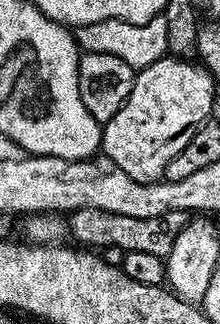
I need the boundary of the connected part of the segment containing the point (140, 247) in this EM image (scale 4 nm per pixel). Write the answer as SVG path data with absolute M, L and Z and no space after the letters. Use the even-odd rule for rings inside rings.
M78 209L67 216L66 222L71 238L76 238L75 242L85 248L116 247L122 252L154 253L154 257L166 257L174 245L174 237L178 237L184 228L186 215L183 211L171 211L162 217L122 217L122 213L106 213L106 209Z

